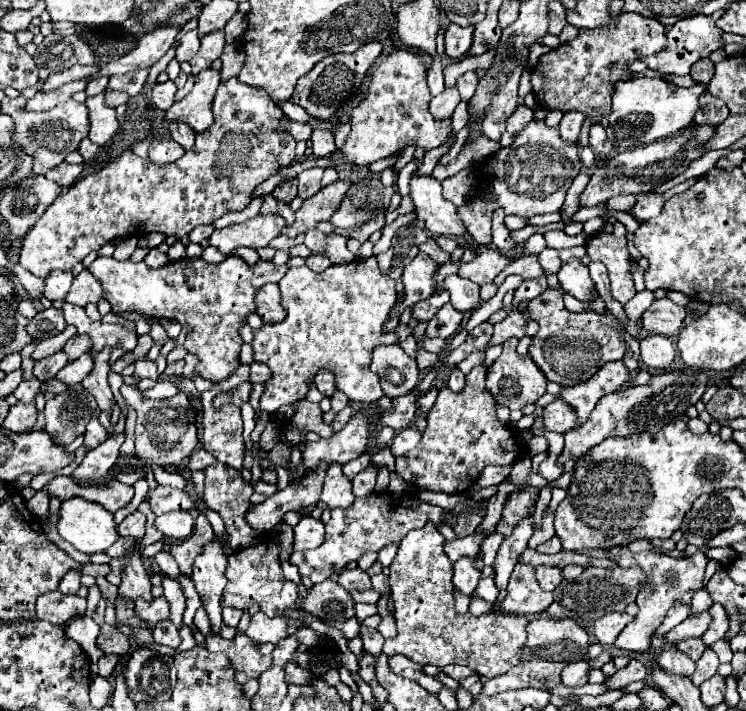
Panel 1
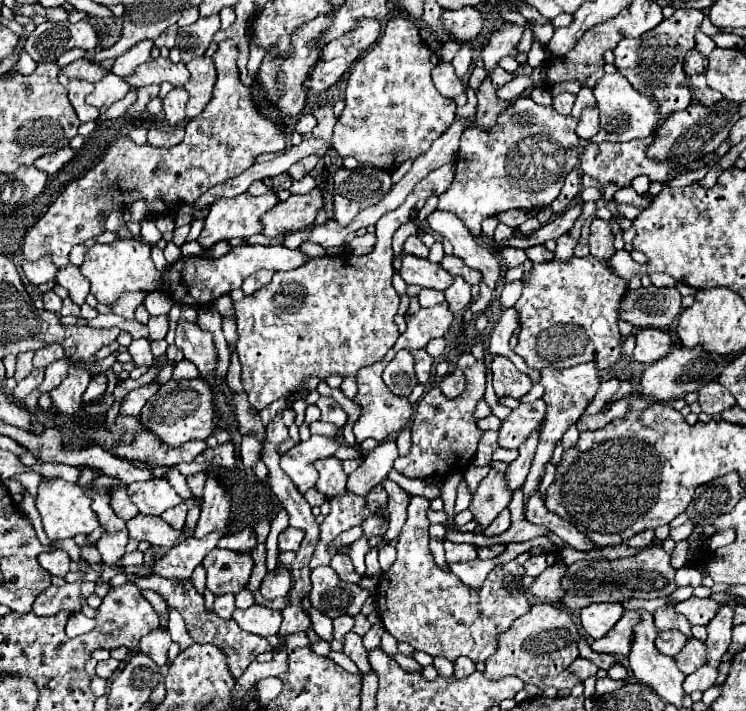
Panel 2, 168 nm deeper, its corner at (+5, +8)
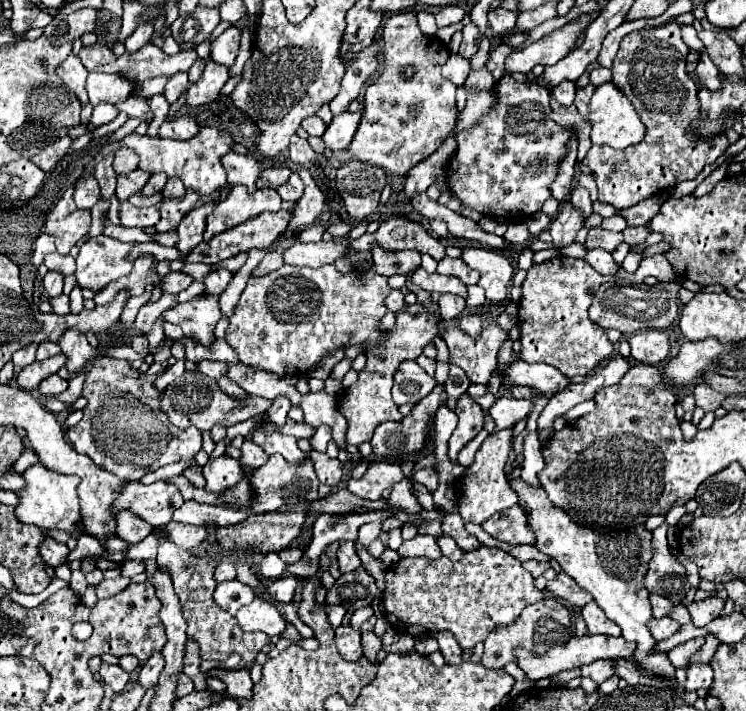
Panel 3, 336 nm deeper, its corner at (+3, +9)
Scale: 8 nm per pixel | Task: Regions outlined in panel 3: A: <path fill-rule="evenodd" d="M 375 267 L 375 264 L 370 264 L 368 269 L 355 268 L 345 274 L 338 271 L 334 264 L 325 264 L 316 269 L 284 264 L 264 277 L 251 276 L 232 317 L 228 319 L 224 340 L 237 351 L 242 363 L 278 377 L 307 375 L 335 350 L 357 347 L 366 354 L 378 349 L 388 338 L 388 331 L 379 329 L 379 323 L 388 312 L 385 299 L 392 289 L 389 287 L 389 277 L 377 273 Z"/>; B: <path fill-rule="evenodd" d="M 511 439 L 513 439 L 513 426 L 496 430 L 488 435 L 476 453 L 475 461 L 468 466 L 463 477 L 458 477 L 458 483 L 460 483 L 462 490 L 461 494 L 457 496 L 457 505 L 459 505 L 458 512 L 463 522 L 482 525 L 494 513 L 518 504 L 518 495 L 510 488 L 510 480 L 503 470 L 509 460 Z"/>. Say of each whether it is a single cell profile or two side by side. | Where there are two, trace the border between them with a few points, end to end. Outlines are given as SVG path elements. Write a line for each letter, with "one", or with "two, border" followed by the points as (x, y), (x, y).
A: one
B: one

